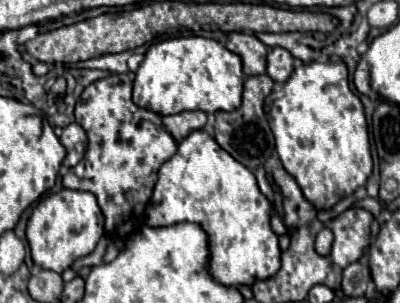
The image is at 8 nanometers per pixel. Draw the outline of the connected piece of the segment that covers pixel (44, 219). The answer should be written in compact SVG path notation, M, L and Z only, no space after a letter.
M63 188L57 194L41 198L27 222L27 242L31 248L33 262L39 268L53 270L57 274L71 268L71 264L77 258L91 254L103 232L105 232L103 212L95 196L91 196L91 192L79 192L67 188Z

